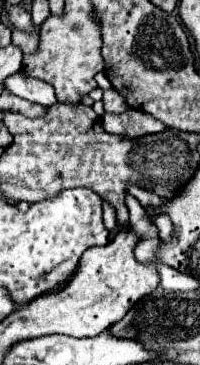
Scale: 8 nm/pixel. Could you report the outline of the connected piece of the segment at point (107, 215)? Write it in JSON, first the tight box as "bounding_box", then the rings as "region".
{"bounding_box":[102,201,118,231],"region":[[[108,201],[102,203],[102,209],[104,209],[104,225],[112,231],[118,225],[118,221],[116,221],[116,209]]]}

